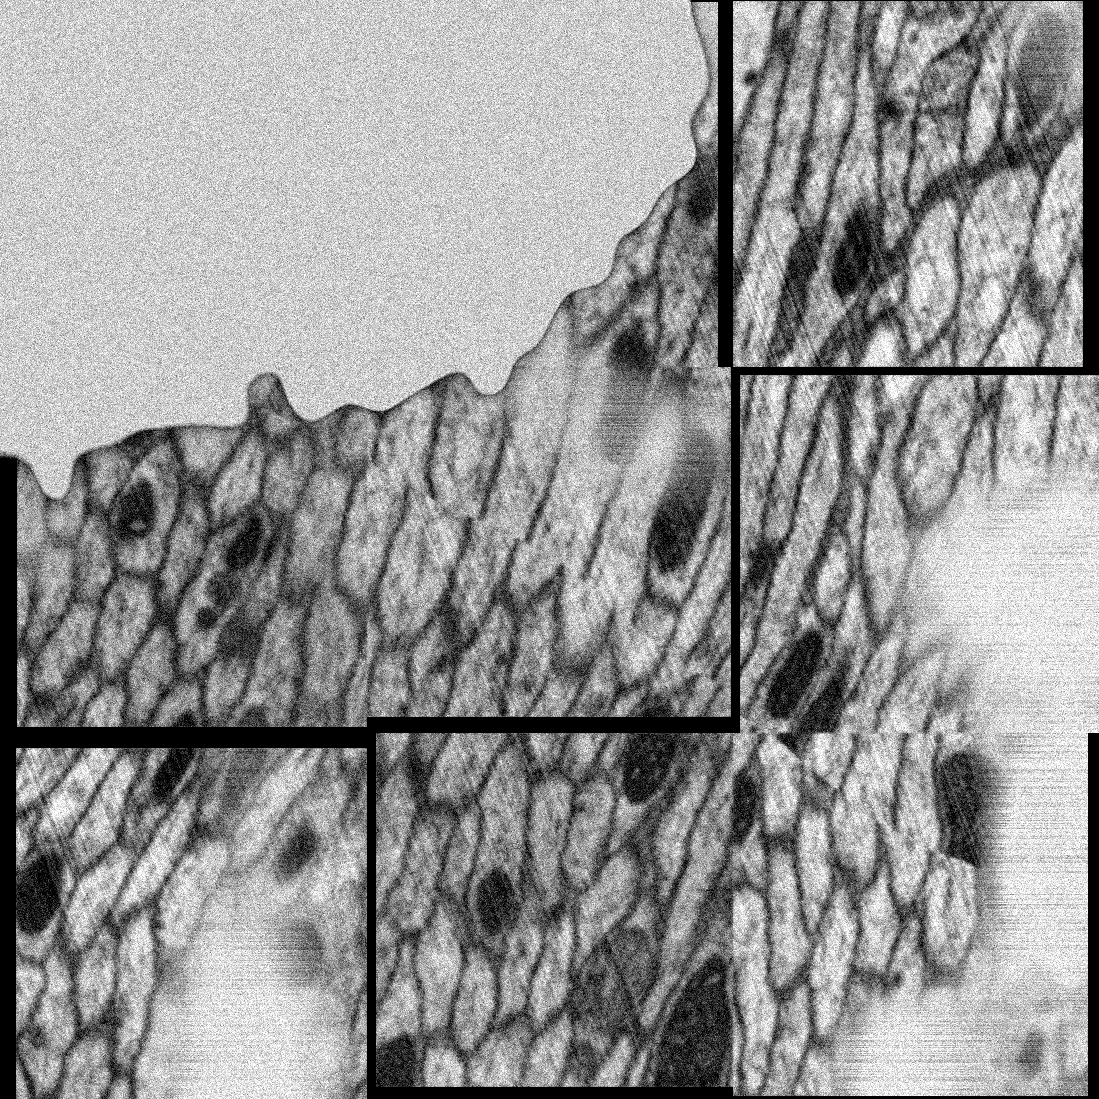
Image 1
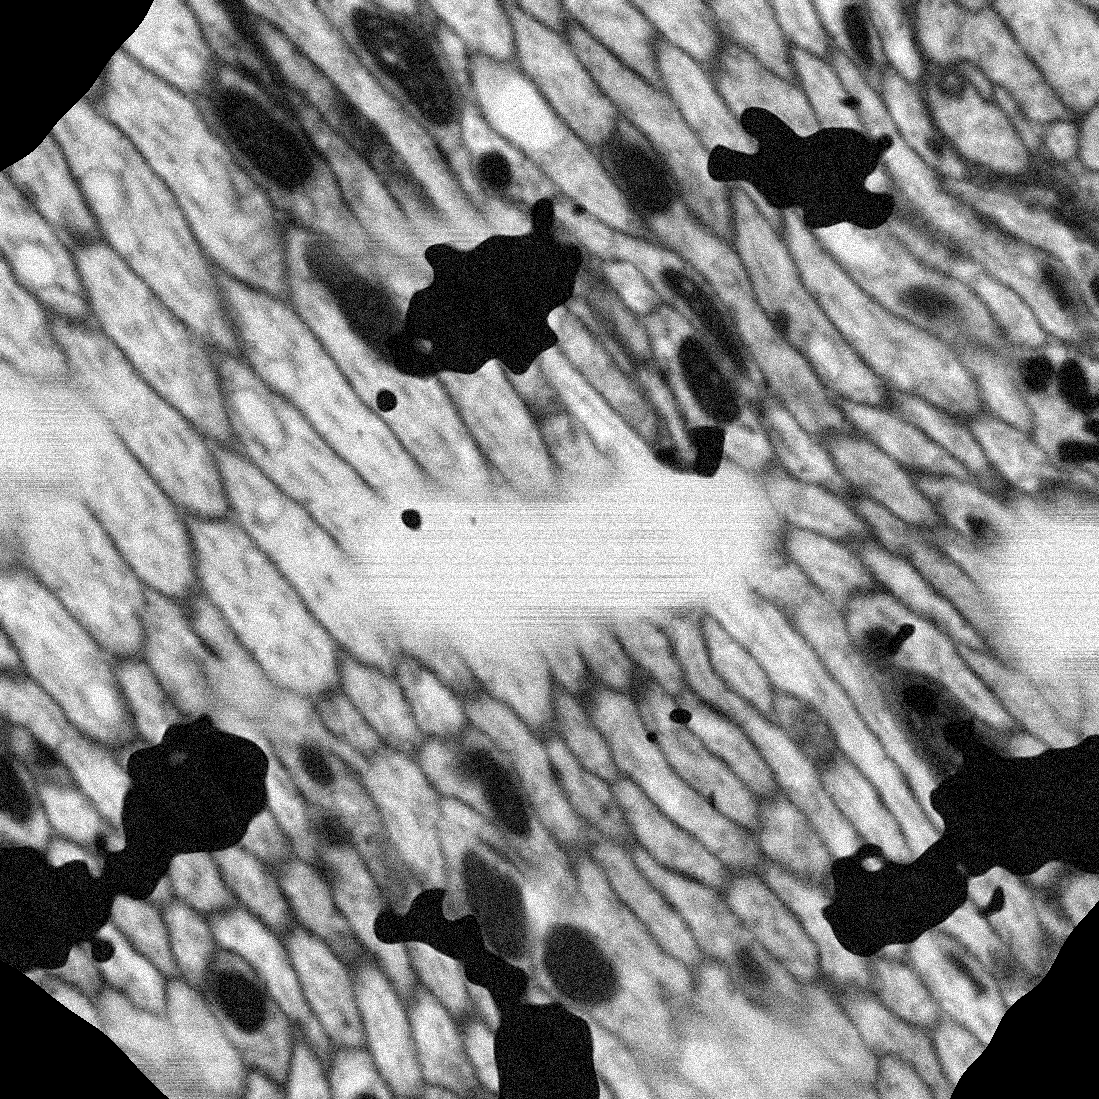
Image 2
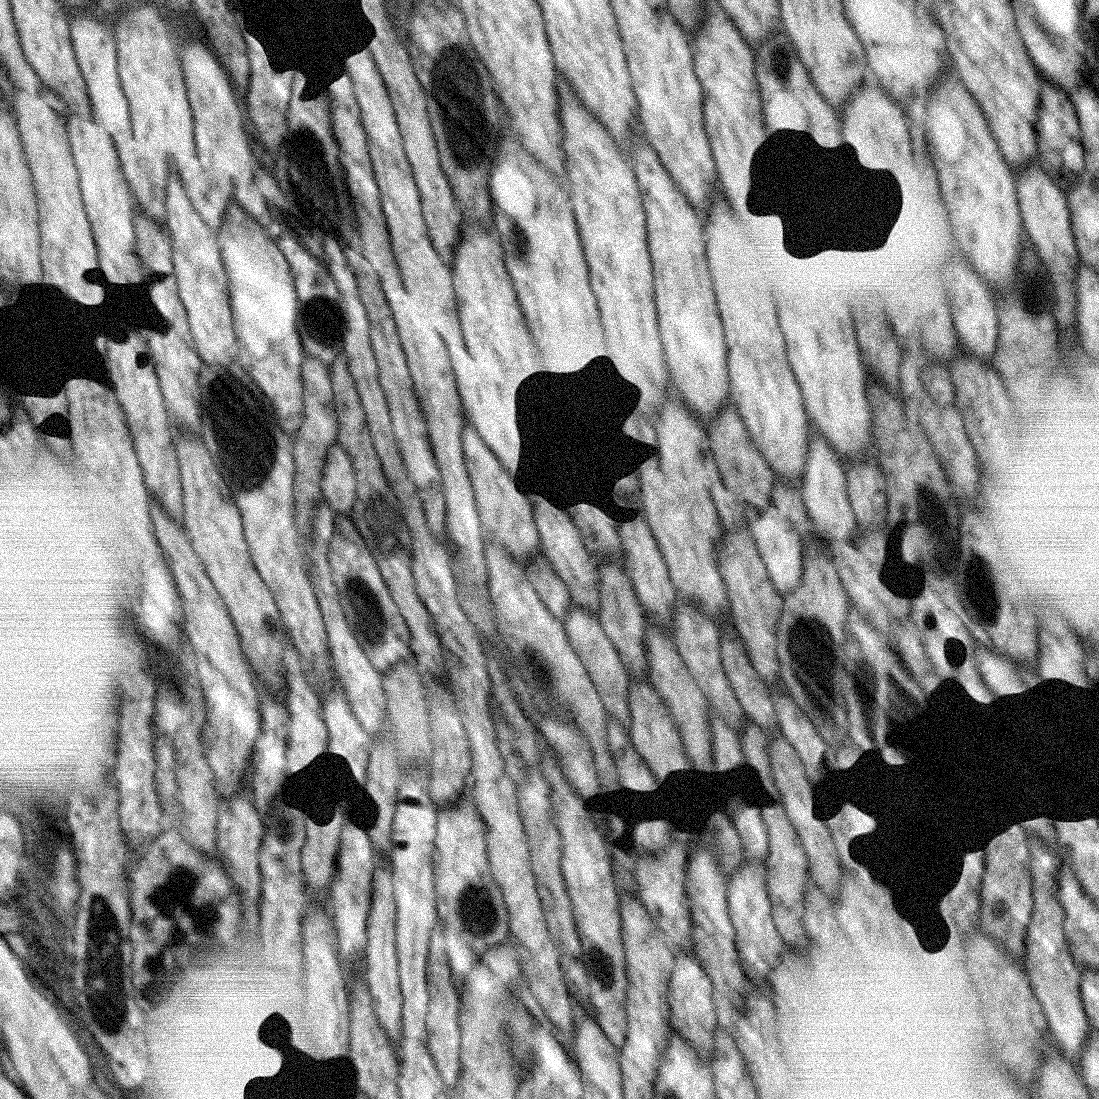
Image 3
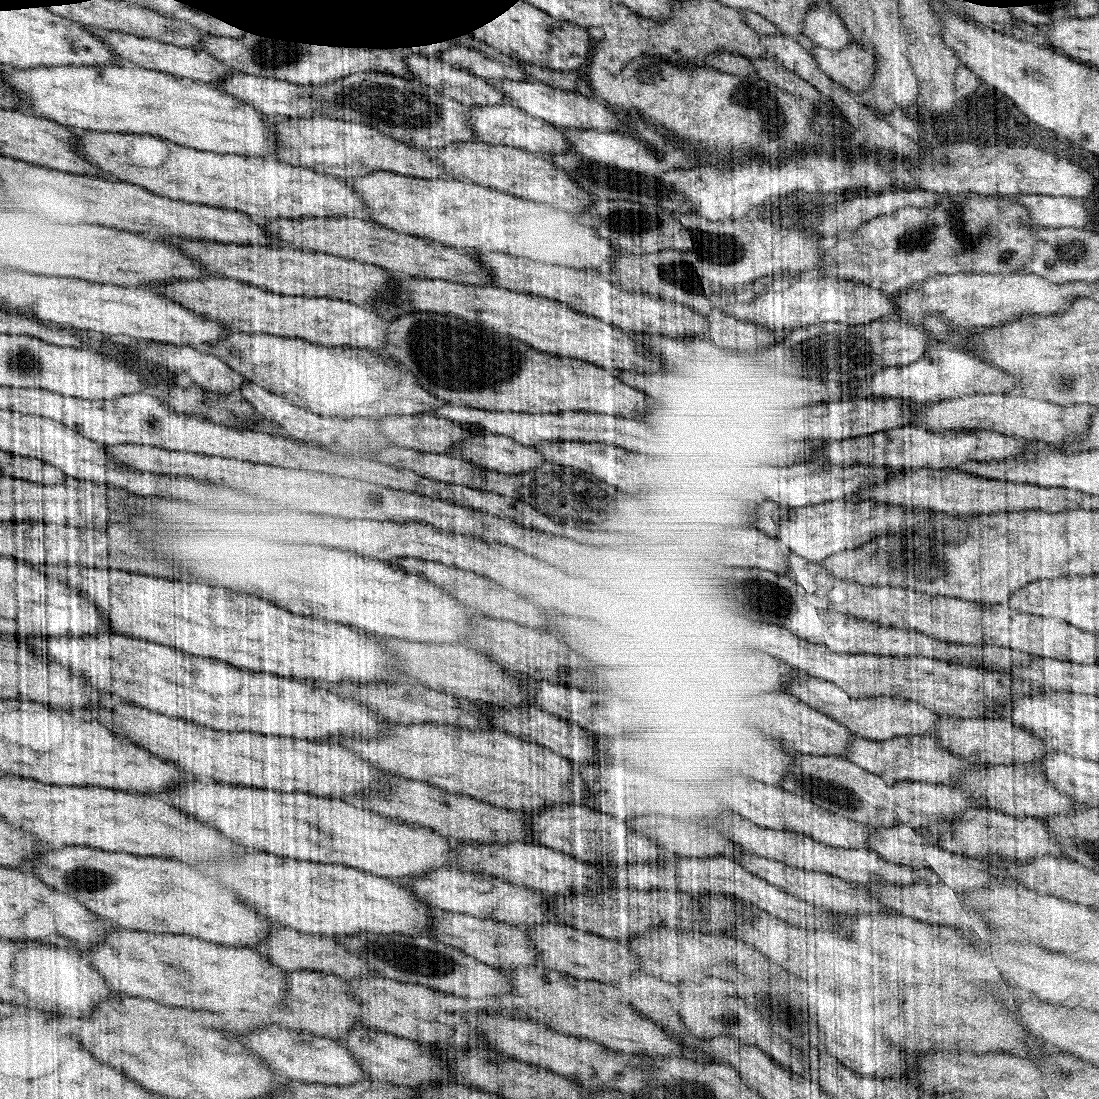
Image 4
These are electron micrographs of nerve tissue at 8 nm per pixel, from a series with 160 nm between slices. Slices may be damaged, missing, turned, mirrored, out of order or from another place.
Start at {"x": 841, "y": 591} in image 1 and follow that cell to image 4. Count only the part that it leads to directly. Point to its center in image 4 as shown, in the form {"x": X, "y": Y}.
{"x": 500, "y": 452}

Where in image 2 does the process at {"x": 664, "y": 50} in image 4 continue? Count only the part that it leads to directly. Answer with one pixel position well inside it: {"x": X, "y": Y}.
{"x": 948, "y": 34}

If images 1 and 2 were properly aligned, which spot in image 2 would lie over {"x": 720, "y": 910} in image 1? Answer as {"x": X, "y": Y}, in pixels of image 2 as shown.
{"x": 827, "y": 616}

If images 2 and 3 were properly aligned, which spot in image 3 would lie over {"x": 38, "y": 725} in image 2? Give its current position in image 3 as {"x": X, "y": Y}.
{"x": 1068, "y": 295}

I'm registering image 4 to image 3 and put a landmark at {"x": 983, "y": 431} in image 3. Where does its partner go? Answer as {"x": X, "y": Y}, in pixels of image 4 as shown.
{"x": 484, "y": 1074}

